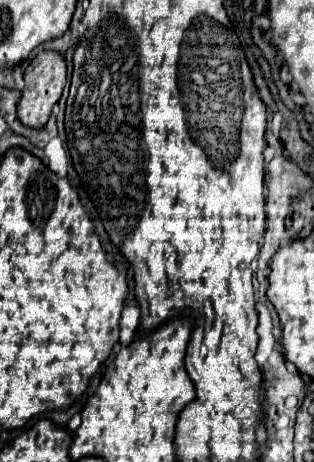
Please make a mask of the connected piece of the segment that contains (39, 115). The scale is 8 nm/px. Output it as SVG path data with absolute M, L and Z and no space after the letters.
M40 52L30 62L30 66L26 68L24 82L26 82L26 86L24 86L22 98L18 102L18 118L22 120L24 126L40 130L46 126L50 112L52 112L52 106L60 100L62 88L66 84L66 62L64 62L64 58L56 52Z

